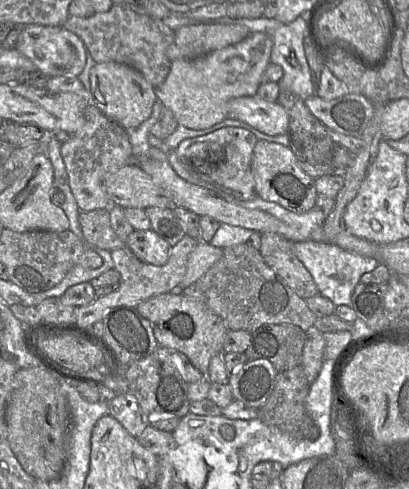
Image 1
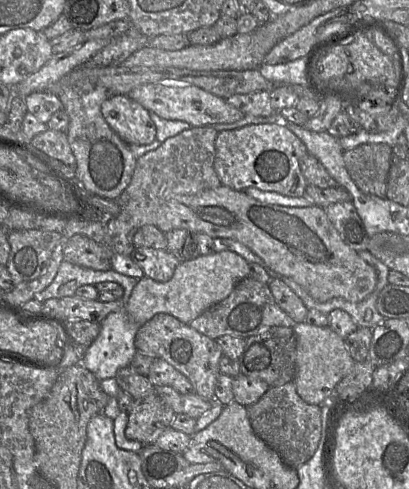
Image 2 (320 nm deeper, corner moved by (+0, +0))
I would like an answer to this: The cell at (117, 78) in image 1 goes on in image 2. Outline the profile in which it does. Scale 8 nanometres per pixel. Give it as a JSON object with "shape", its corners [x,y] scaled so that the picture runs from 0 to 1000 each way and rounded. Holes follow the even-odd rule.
{"shape":[[[271,194],[247,215],[271,264],[311,294],[359,297],[381,284],[364,227],[311,194]]]}

